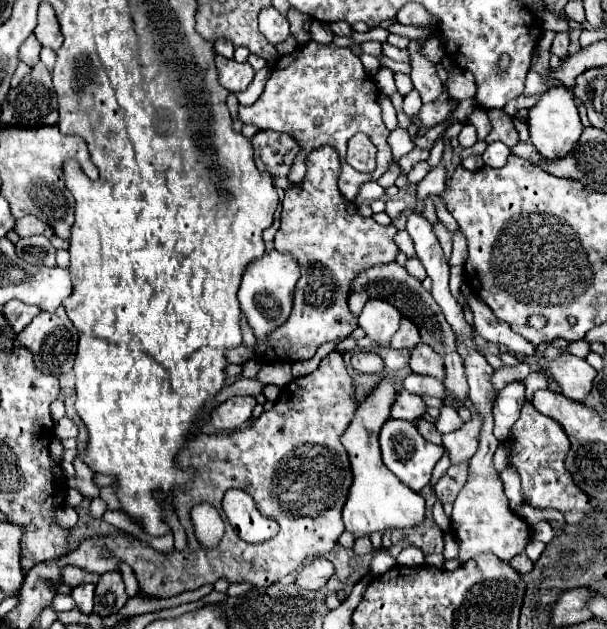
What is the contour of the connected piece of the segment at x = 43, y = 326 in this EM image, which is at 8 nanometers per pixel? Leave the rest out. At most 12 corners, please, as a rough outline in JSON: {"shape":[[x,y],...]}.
{"shape":[[60,307],[18,333],[44,375],[74,367],[78,331]]}

